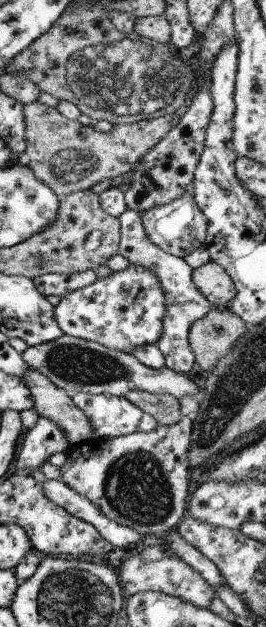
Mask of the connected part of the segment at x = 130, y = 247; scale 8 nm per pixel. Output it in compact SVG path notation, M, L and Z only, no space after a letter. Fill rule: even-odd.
M126 208L118 219L120 224L118 254L125 257L133 266L143 266L145 270L153 272L163 290L165 316L161 318L161 336L154 345L161 352L165 367L179 374L187 374L194 362L194 354L187 342L189 327L195 320L203 318L211 306L195 288L191 280L192 268L189 268L182 258L163 252L158 246L149 242L141 224L140 214Z

